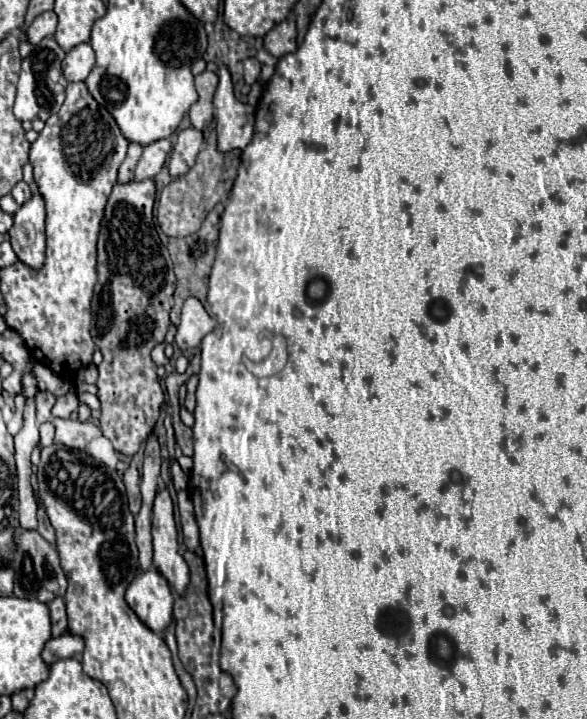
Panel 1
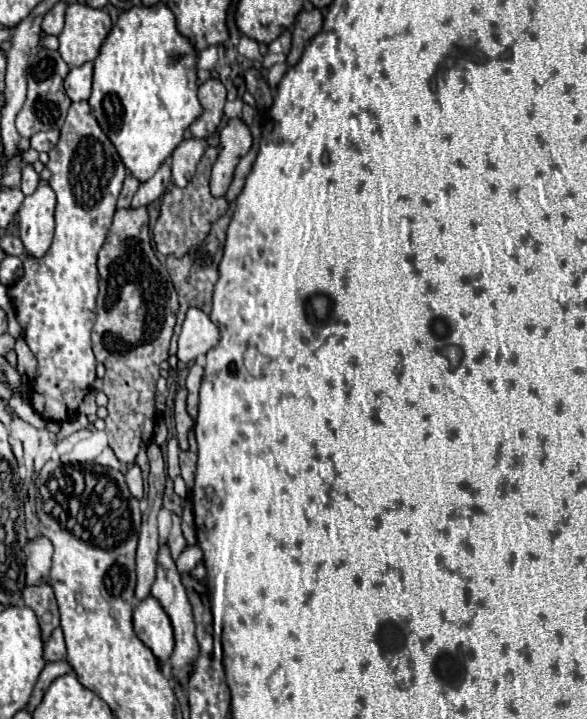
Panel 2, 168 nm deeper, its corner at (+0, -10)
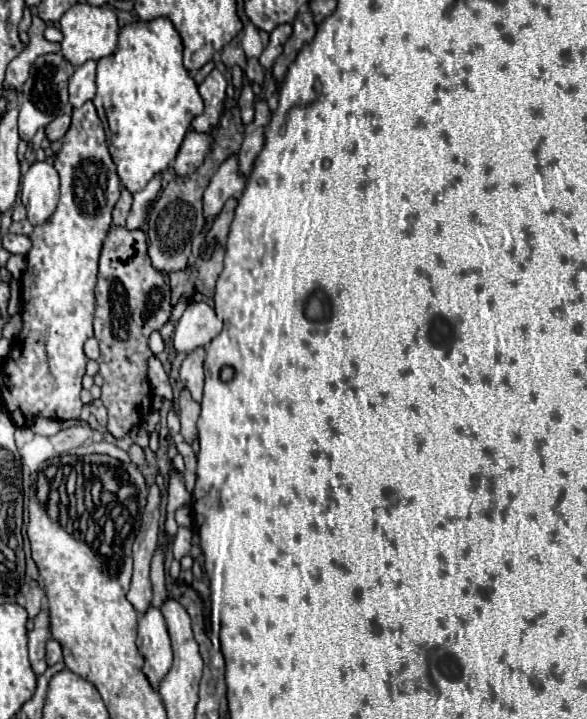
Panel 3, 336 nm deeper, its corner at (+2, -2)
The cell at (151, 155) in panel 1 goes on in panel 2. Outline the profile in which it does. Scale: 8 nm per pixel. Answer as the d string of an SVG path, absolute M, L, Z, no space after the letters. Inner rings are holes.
M165 162L165 164L155 172L155 176L153 176L151 180L147 180L147 182L143 182L143 184L139 186L137 194L133 196L133 208L141 208L141 206L147 206L147 204L151 204L153 200L157 200L157 198L165 192L169 180L171 180L171 168L169 168L169 164Z

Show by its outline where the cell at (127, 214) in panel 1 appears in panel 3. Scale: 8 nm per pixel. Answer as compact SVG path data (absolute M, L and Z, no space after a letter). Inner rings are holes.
M111 224L99 258L95 298L95 338L101 348L97 362L103 376L101 400L109 412L107 432L121 440L135 426L143 424L149 414L153 392L147 378L147 362L153 352L147 342L151 332L159 330L171 316L171 288L149 260L143 230Z

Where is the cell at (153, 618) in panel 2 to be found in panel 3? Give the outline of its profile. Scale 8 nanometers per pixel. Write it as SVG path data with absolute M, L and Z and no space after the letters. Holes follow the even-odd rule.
M149 606L143 616L139 616L139 638L137 646L145 658L143 672L149 682L157 688L159 680L171 668L171 642L167 634L167 624L159 608Z

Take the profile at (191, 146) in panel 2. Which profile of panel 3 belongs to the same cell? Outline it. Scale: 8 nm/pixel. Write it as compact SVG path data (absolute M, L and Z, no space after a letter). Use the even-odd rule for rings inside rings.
M195 130L187 132L187 136L185 136L185 140L177 152L177 158L173 162L173 170L179 176L195 172L195 168L199 168L205 154L209 152L211 144L213 144L213 138L209 134L199 134Z

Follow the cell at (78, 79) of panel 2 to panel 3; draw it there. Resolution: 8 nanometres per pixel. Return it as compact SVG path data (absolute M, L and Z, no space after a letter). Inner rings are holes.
M87 60L79 66L69 78L69 102L71 106L79 106L95 96L95 62Z

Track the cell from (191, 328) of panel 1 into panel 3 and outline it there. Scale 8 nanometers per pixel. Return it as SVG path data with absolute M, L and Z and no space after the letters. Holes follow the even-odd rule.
M191 302L175 328L173 346L177 352L193 352L195 348L207 346L221 328L223 322L215 316L211 306L205 302Z

